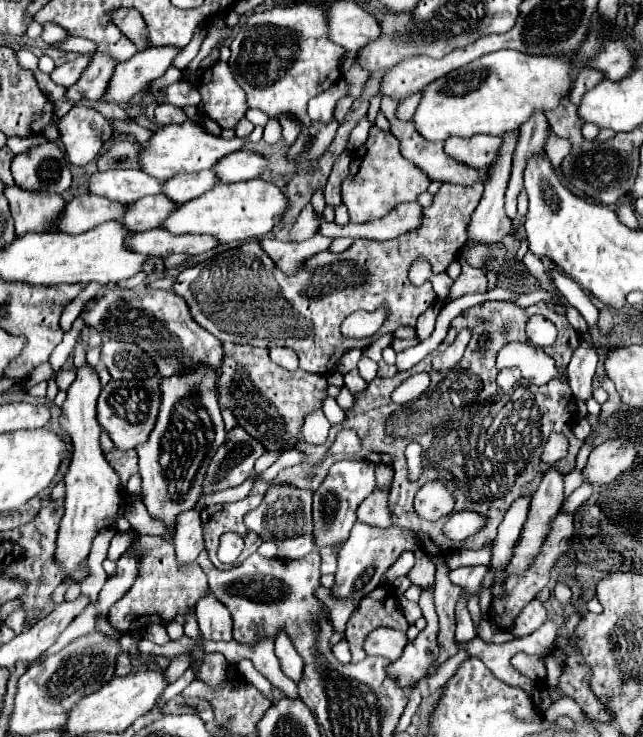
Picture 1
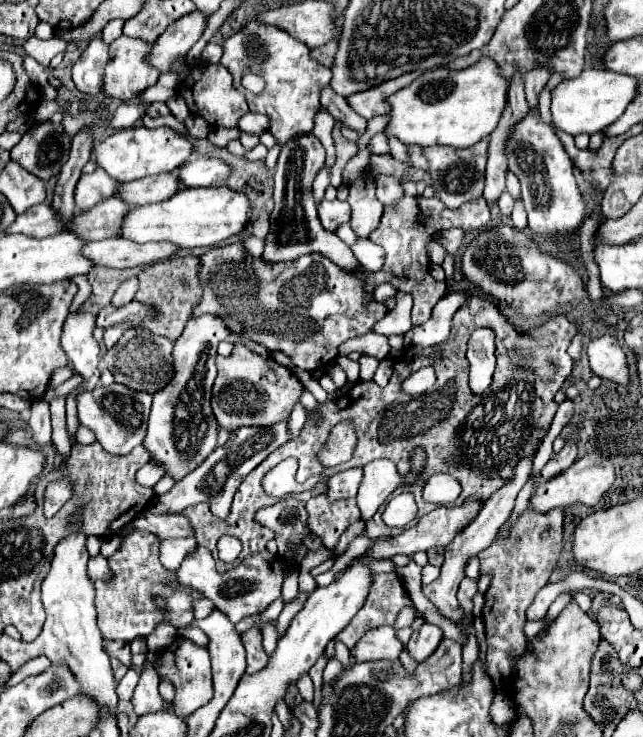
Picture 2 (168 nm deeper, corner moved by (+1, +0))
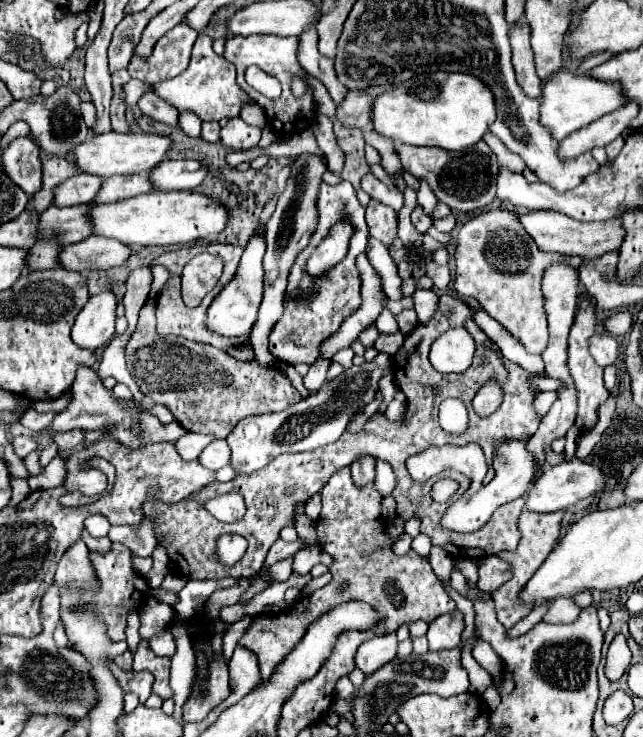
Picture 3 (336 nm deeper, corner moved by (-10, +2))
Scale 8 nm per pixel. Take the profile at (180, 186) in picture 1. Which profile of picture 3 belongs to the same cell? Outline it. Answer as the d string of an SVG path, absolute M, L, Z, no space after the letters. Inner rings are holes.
M130 174L130 176L108 176L100 186L94 202L116 202L130 196L152 192L154 186L146 174Z

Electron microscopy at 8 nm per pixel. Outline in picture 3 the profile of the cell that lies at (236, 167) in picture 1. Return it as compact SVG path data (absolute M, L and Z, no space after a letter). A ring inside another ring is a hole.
M164 160L150 172L156 190L194 190L206 176L206 168L196 160Z

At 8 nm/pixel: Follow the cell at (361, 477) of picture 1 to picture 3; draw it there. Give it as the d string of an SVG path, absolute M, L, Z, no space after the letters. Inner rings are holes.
M360 456L360 460L354 460L354 464L350 464L352 480L356 486L364 486L374 480L374 462L376 458L372 456Z

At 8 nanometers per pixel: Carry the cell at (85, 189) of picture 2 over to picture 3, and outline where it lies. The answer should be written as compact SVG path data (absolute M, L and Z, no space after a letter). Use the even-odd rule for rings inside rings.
M78 174L54 188L54 206L76 206L76 204L90 204L100 188L104 178L92 174Z

